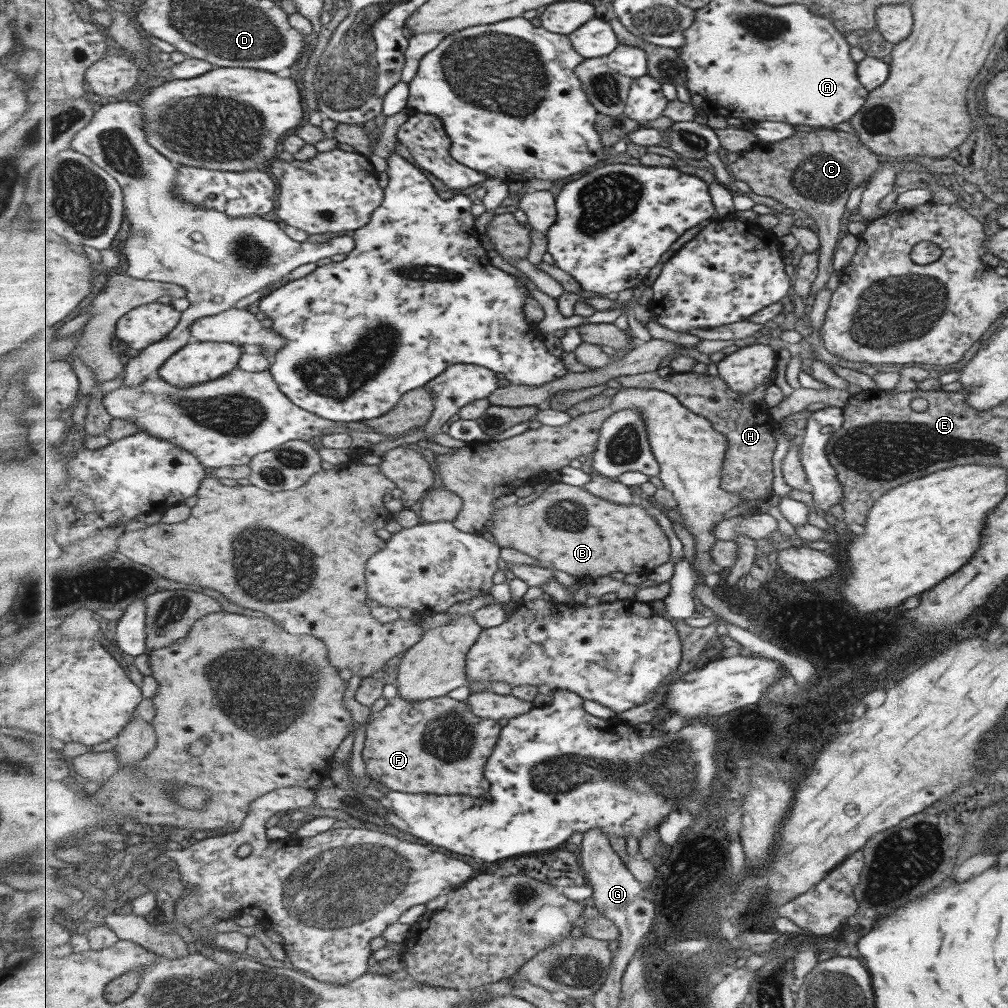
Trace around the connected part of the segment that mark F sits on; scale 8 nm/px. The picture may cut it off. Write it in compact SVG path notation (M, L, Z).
M397 694L390 699L390 704L385 710L370 716L364 731L362 758L370 777L398 792L437 795L463 793L474 797L485 797L491 794L493 782L493 779L485 775L486 764L499 742L503 727L497 720L477 716L465 701L459 702L444 696L407 702Z

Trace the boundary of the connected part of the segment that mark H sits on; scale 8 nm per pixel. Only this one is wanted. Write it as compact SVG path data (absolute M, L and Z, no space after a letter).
M657 372L639 374L639 376L625 376L619 378L623 386L649 387L673 394L682 406L686 406L695 414L703 415L711 420L715 430L727 437L729 448L723 462L722 478L723 490L729 493L739 493L743 500L740 506L748 506L740 515L749 516L760 514L758 506L763 504L773 493L773 456L777 450L775 440L775 422L771 420L771 409L754 405L747 396L735 392L727 381L718 373L697 374L673 372L668 377L659 376Z

